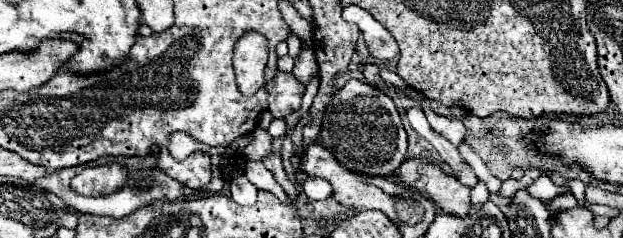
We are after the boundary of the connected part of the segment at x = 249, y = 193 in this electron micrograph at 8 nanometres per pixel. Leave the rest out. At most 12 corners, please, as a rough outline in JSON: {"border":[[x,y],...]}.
{"border":[[245,175],[231,179],[231,197],[247,207],[257,201],[257,187]]}

